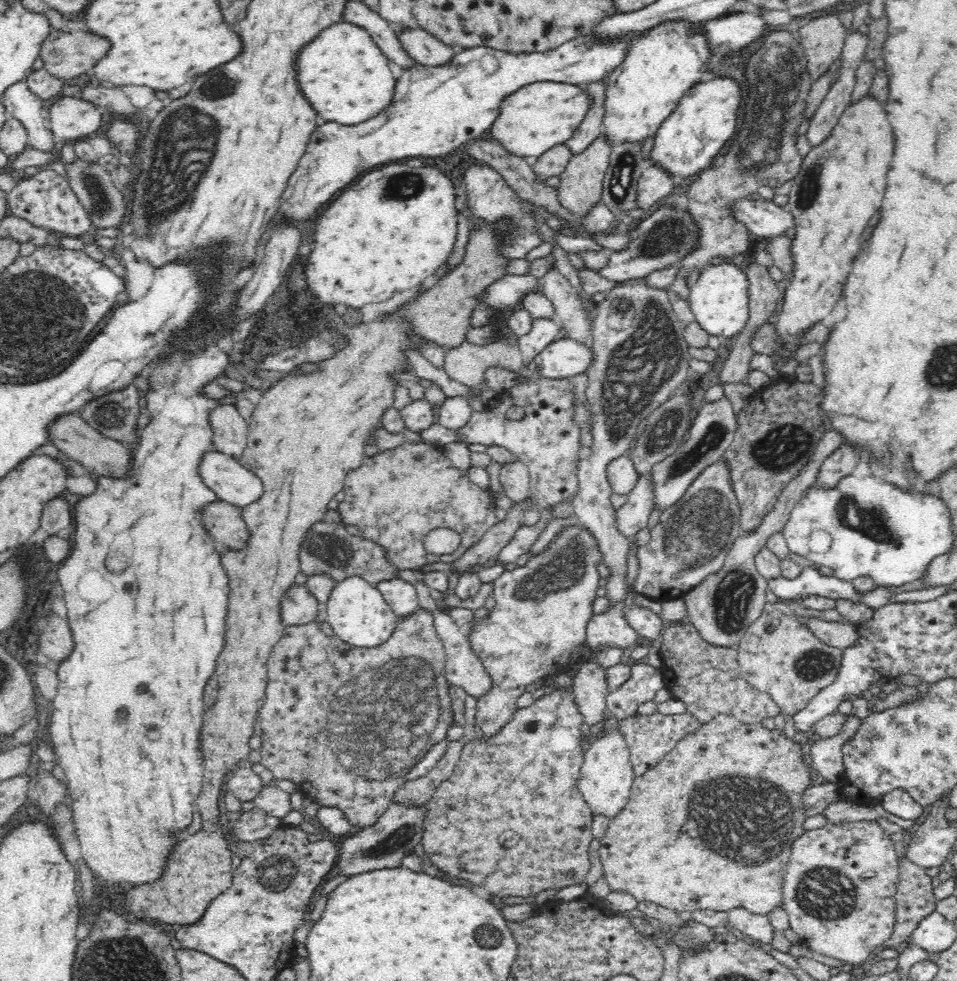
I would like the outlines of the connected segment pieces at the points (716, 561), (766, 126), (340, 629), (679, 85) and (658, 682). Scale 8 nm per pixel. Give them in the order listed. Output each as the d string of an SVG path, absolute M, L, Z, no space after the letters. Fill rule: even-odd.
M722 454L717 461L702 469L690 483L686 492L670 506L661 511L660 522L652 528L651 540L639 546L636 557L639 560L634 590L652 600L666 601L684 596L700 584L708 575L724 567L725 559L734 545L734 540L744 536L740 525L740 507L730 480L730 461Z
M770 25L753 45L738 53L733 62L736 60L742 62L742 76L737 80L741 99L734 134L726 140L713 164L702 172L704 178L700 182L696 178L688 186L688 208L701 228L700 244L679 261L680 276L670 288L686 299L689 295L686 278L694 270L703 269L716 256L729 260L750 248L749 228L734 215L737 204L757 197L758 188L762 186L774 189L790 181L801 169L803 158L798 154L795 140L803 114L807 112L807 96L812 81L801 39L790 32L790 28ZM752 64L758 68L752 70Z
M347 576L334 586L326 603L326 619L340 640L357 647L373 647L385 642L392 634L398 616L377 590L361 576Z
M668 19L640 31L626 46L624 60L605 79L578 85L586 93L588 110L566 142L572 154L578 154L604 132L610 143L644 142L650 138L658 125L674 112L685 92L706 79L714 53L703 24L692 19Z
M632 664L630 676L618 688L609 691L605 706L622 720L637 714L640 704L652 701L660 688L665 688L663 673L649 664Z

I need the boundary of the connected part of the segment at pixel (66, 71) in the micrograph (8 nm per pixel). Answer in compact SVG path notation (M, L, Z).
M53 30L41 46L38 65L58 79L73 79L89 71L106 48L106 40L88 31L66 34Z

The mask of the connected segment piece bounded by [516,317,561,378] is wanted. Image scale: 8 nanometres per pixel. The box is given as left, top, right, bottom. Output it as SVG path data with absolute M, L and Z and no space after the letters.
M532 318L532 328L530 332L517 336L517 347L522 353L524 365L519 371L520 378L530 375L527 368L529 360L538 354L549 342L552 342L558 336L561 330L555 318Z

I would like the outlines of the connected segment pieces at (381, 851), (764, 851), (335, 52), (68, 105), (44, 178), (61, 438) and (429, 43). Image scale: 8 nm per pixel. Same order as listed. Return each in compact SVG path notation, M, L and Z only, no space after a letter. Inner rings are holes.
M393 801L372 826L358 831L342 842L342 852L338 856L333 873L358 874L374 868L398 866L401 864L401 858L413 852L414 847L420 842L426 812L427 804L409 805Z
M718 714L706 724L700 724L695 731L686 733L652 768L642 773L642 776L635 776L630 787L627 804L620 812L617 812L611 819L600 839L599 848L600 860L603 866L603 876L607 880L610 890L617 892L630 892L638 900L650 900L666 908L676 910L698 910L698 908L714 908L714 910L732 910L744 908L752 914L767 915L776 908L781 908L783 903L783 882L785 877L785 864L790 860L793 842L806 832L806 809L803 804L805 790L810 787L814 770L806 762L804 744L790 740L782 730L768 730L766 726L758 724L743 724L735 717L726 714Z
M342 20L323 28L314 40L306 42L295 54L296 84L312 110L338 124L358 124L370 120L378 110L390 104L395 78L386 56L367 30Z
M62 97L49 108L49 131L56 138L76 142L79 138L94 136L102 124L100 108L82 98Z
M47 167L34 176L22 179L6 197L8 214L29 220L34 226L73 237L94 231L90 215L72 190L69 180Z
M79 412L62 413L45 426L47 438L66 459L78 461L93 472L102 476L122 477L127 472L127 465L131 459L129 448L113 438L104 436L100 431L92 428Z
M394 27L402 51L414 63L425 66L446 64L455 55L452 48L442 45L435 36L420 27Z

